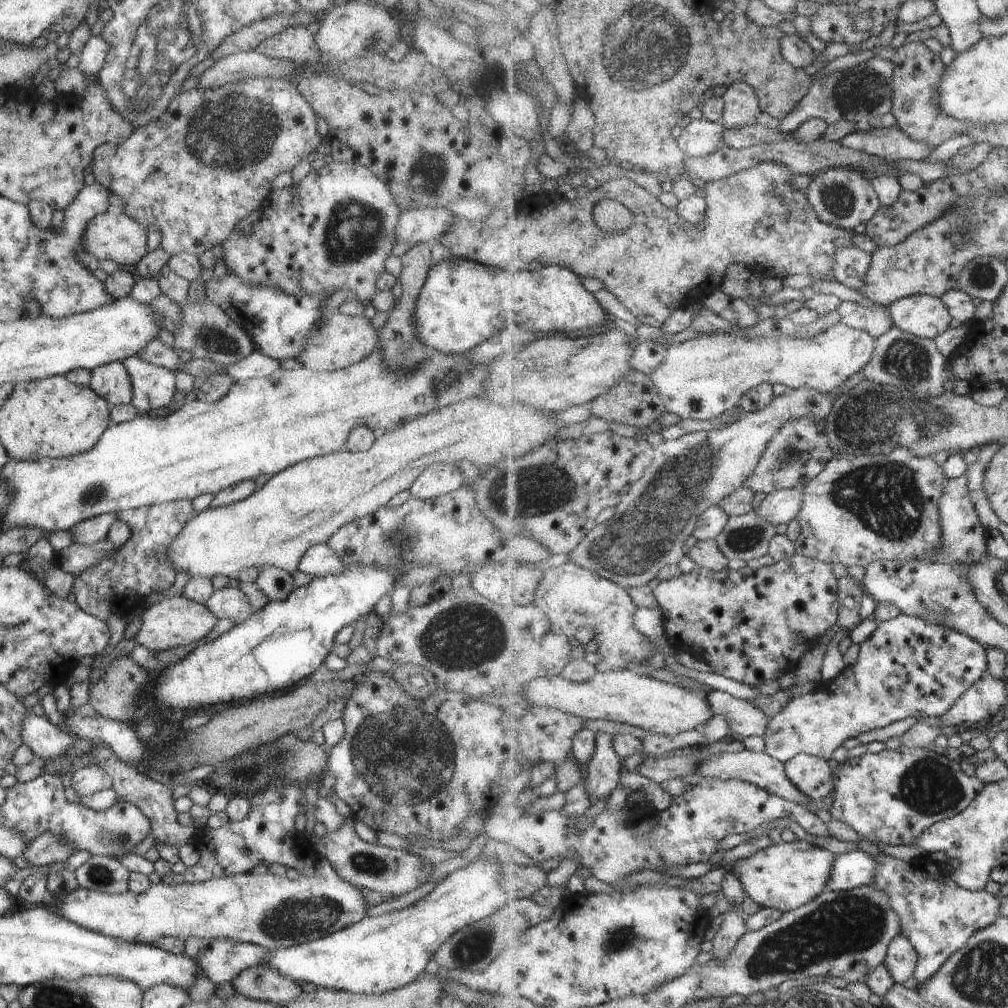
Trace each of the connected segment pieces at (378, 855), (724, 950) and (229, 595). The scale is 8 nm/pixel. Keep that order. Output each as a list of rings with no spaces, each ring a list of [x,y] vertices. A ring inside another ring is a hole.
[[[349,816],[344,818],[336,831],[327,831],[323,837],[317,839],[315,847],[316,858],[325,858],[342,881],[360,889],[367,888],[379,892],[387,899],[405,894],[429,880],[428,876],[434,865],[431,861],[405,850],[360,840],[353,831],[352,821]]]
[[[731,905],[731,912],[725,914],[723,926],[719,929],[716,937],[712,940],[713,950],[711,955],[715,959],[726,959],[737,946],[739,939],[748,933],[748,926],[743,921],[743,908]]]
[[[222,587],[213,591],[204,605],[218,619],[227,619],[233,624],[242,623],[248,615],[254,612],[245,594],[232,587]]]

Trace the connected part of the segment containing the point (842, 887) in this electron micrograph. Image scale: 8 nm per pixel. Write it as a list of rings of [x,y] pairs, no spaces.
[[[851,850],[848,853],[841,853],[836,858],[836,864],[832,872],[831,881],[825,891],[847,892],[870,885],[876,878],[876,862],[866,852]]]

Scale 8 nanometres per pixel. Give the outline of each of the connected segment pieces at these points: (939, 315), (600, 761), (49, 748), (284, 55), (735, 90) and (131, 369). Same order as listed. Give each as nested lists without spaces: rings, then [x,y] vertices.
[[[915,295],[889,307],[894,326],[906,333],[934,339],[949,329],[952,314],[940,297]]]
[[[597,732],[596,736],[598,750],[586,766],[583,778],[592,804],[599,800],[608,800],[613,791],[619,788],[622,761],[614,746],[613,735]]]
[[[27,715],[20,726],[22,742],[40,759],[60,757],[75,742],[76,736],[64,733],[47,718]]]
[[[299,25],[287,27],[266,38],[254,48],[254,51],[266,57],[300,62],[307,58],[315,61],[319,54],[314,36]]]
[[[743,81],[728,87],[723,96],[724,113],[721,124],[727,131],[757,126],[757,118],[761,116],[760,100],[755,89]]]
[[[135,355],[121,360],[132,386],[130,403],[139,414],[153,408],[167,406],[171,402],[174,388],[174,371],[156,367]]]

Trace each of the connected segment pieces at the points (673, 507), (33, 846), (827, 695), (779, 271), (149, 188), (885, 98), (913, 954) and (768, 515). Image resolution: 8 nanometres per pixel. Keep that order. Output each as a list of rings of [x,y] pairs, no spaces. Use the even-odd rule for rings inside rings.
[[[808,388],[788,390],[784,395],[775,397],[769,406],[747,414],[745,418],[728,427],[716,431],[695,431],[678,439],[663,440],[654,448],[652,466],[616,506],[615,516],[589,532],[580,545],[568,555],[568,562],[590,570],[601,578],[605,577],[622,588],[649,584],[651,580],[658,578],[662,568],[679,564],[683,554],[689,554],[687,550],[683,550],[683,546],[685,540],[693,535],[701,514],[708,508],[717,507],[721,500],[744,486],[744,482],[752,477],[756,466],[760,464],[768,442],[776,436],[781,426],[787,421],[808,416],[825,420],[836,405],[834,397],[828,393]]]
[[[43,833],[36,836],[24,850],[23,855],[27,860],[29,866],[47,866],[47,864],[53,864],[53,862],[64,862],[68,856],[71,856],[76,850],[73,845],[70,845],[67,841],[63,841],[61,836],[54,837],[53,833]]]
[[[903,612],[896,619],[880,622],[877,629],[858,648],[856,662],[848,665],[841,676],[822,683],[809,693],[797,696],[771,719],[763,736],[769,756],[783,764],[801,753],[830,761],[833,758],[831,752],[843,746],[847,738],[858,738],[860,734],[882,729],[911,717],[940,717],[947,714],[989,670],[986,646],[955,629],[932,627],[923,619]]]
[[[763,163],[756,167],[750,168],[746,171],[734,174],[729,178],[720,181],[709,181],[705,184],[705,199],[708,204],[708,211],[706,219],[702,222],[702,229],[699,227],[688,225],[682,216],[668,206],[665,206],[661,199],[649,191],[646,191],[643,187],[640,187],[637,183],[634,183],[628,178],[617,178],[614,180],[603,181],[597,186],[596,189],[592,190],[589,196],[581,197],[577,196],[573,200],[563,200],[563,198],[556,194],[548,196],[546,193],[541,192],[537,187],[532,186],[528,192],[519,200],[515,205],[507,208],[498,218],[488,222],[473,222],[461,218],[454,218],[452,225],[438,238],[438,242],[443,246],[449,247],[449,252],[453,257],[459,257],[470,261],[475,261],[485,266],[492,266],[504,271],[507,270],[525,270],[535,271],[545,268],[545,266],[551,266],[551,264],[568,267],[569,270],[578,274],[581,278],[593,277],[599,279],[603,287],[611,292],[618,300],[627,308],[643,325],[658,327],[665,324],[665,320],[679,308],[684,308],[693,305],[695,302],[701,302],[702,299],[708,297],[712,292],[715,292],[725,282],[725,274],[729,274],[729,266],[731,264],[744,264],[749,270],[752,268],[761,268],[761,270],[767,270],[767,272],[773,272],[773,276],[791,276],[791,274],[807,274],[809,276],[814,274],[820,274],[822,277],[829,277],[835,279],[832,276],[832,270],[834,265],[833,255],[839,249],[851,246],[851,237],[853,232],[839,227],[834,227],[825,224],[819,217],[816,210],[811,206],[811,203],[806,197],[805,191],[799,192],[790,188],[792,170],[779,166],[777,163]],[[613,199],[617,202],[626,206],[635,216],[634,225],[624,233],[612,233],[603,231],[599,228],[599,225],[594,221],[594,206],[601,202],[601,200]]]
[[[261,77],[239,82],[229,82],[229,84],[216,86],[213,89],[200,89],[197,87],[196,89],[181,91],[169,101],[167,108],[157,117],[157,120],[152,120],[146,123],[144,127],[133,130],[128,139],[116,145],[115,154],[109,159],[108,171],[111,180],[107,189],[123,200],[121,213],[132,218],[145,230],[153,226],[161,234],[161,241],[158,247],[167,254],[172,255],[184,252],[198,255],[207,249],[213,250],[219,242],[228,238],[233,226],[262,204],[264,198],[272,190],[271,181],[277,174],[281,174],[283,171],[290,171],[300,160],[305,159],[306,156],[315,151],[315,148],[323,140],[315,131],[316,119],[316,114],[298,91],[296,85],[285,79]]]
[[[878,56],[868,59],[852,69],[839,70],[827,77],[813,76],[809,94],[779,122],[778,129],[791,137],[803,123],[811,119],[823,119],[828,125],[842,120],[856,122],[859,126],[873,116],[885,116],[893,110],[894,88],[892,85],[895,65],[891,59]]]
[[[901,934],[892,940],[884,965],[896,983],[908,985],[916,973],[918,962],[919,954],[916,946]]]
[[[804,487],[783,489],[766,495],[756,511],[772,525],[797,520],[805,502]]]

